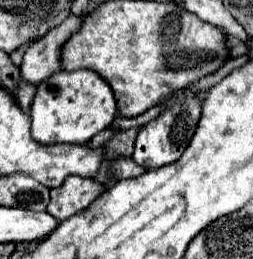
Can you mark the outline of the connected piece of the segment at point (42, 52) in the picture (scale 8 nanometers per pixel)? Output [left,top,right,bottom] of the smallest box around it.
[19,17,81,85]

